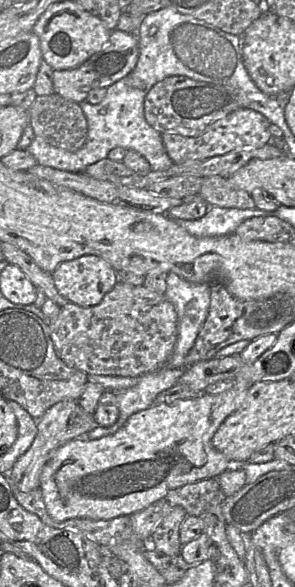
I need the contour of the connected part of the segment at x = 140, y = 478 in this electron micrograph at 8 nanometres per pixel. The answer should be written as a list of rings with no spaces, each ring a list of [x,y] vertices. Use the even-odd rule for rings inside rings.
[[[236,377],[232,388],[223,393],[209,395],[204,392],[169,404],[153,404],[130,416],[112,435],[97,440],[88,440],[87,435],[82,435],[65,443],[53,452],[41,473],[40,489],[49,515],[57,522],[75,518],[111,520],[130,516],[164,498],[170,490],[217,478],[234,464],[212,446],[211,440],[223,421],[240,406],[251,386],[247,380]]]

